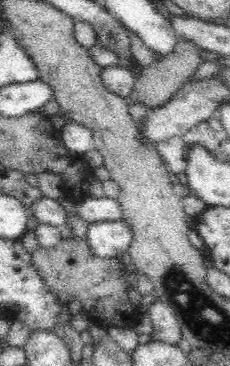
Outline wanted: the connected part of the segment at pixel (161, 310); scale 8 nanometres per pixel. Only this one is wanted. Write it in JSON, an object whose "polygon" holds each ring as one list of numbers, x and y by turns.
{"polygon":[[155,300,146,310,153,324,155,338,158,341,177,346,182,340,182,332,175,311,158,300]]}

